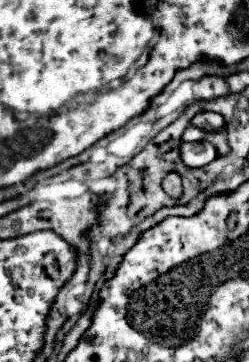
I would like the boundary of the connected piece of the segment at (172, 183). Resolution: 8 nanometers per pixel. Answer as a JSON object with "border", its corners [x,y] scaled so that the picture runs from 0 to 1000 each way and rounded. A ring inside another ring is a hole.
{"border":[[[675,478],[659,506],[651,506],[659,528],[691,544],[691,550],[723,550],[731,544],[731,500],[723,500],[723,483],[715,478]]]}

